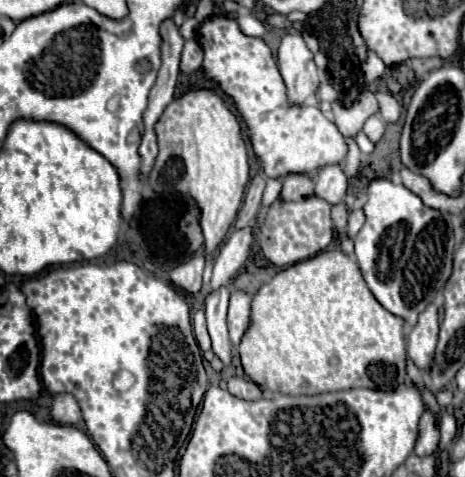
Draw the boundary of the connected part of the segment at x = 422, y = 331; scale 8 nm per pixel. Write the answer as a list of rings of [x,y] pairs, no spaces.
[[[429,304],[421,316],[417,326],[409,334],[409,344],[407,344],[407,354],[409,358],[423,370],[429,370],[429,364],[433,360],[433,348],[437,346],[437,332],[439,332],[439,316],[437,316],[437,306]]]

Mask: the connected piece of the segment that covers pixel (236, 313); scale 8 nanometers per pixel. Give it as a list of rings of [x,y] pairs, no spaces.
[[[233,288],[229,298],[227,328],[229,328],[229,338],[235,346],[241,342],[245,328],[249,328],[249,320],[251,320],[251,298],[245,292]]]

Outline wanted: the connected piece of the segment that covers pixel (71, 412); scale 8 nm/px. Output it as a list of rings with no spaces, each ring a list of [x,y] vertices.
[[[57,394],[53,398],[51,416],[61,424],[77,424],[81,422],[81,408],[71,394]]]

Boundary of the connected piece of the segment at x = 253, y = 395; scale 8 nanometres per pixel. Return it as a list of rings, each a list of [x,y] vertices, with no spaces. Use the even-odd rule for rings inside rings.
[[[229,378],[227,386],[229,386],[229,392],[237,398],[243,398],[243,400],[259,400],[261,398],[261,388],[247,378]]]

